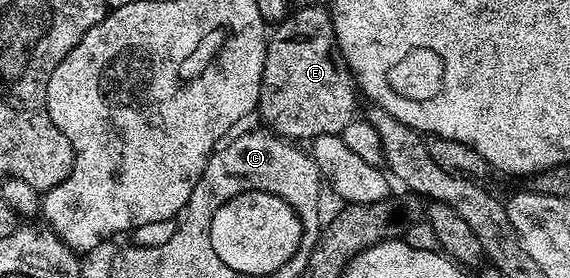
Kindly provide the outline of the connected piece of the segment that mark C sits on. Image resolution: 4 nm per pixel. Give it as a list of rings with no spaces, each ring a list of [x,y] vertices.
[[[259,129],[230,138],[216,148],[194,185],[186,209],[195,209],[195,205],[199,205],[199,217],[207,217],[211,223],[217,208],[227,200],[249,190],[263,191],[283,198],[295,210],[302,224],[309,227],[315,221],[323,188],[315,161],[294,142],[278,137],[270,130]]]

